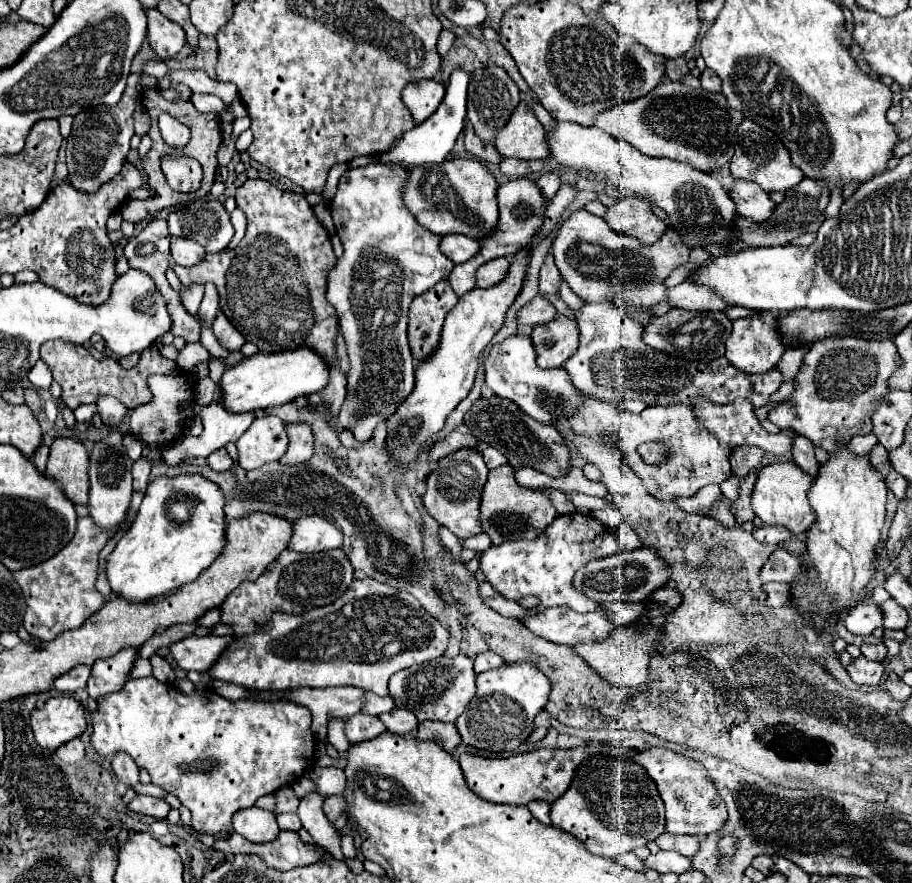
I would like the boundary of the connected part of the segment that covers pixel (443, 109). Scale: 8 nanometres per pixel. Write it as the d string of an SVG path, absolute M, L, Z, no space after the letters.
M458 68L455 69L449 77L449 87L447 87L447 95L441 101L439 109L423 123L415 125L413 129L409 129L407 133L403 133L387 151L379 153L375 157L377 163L387 165L387 167L417 167L417 165L431 165L431 163L441 163L447 159L447 155L451 153L459 133L463 131L463 119L467 115L467 85L469 85L469 73Z

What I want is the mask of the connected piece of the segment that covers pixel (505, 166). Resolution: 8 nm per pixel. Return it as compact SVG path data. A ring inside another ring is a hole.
M501 159L499 163L501 173L505 173L509 179L517 179L517 177L529 177L535 175L543 169L543 161L523 161L523 159Z

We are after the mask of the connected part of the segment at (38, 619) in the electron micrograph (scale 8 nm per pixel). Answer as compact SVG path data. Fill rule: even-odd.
M79 517L77 531L65 549L61 549L55 557L39 565L13 573L15 581L19 581L19 587L27 597L23 625L29 635L39 637L41 641L51 641L67 629L81 627L85 619L89 619L105 605L103 595L95 587L95 581L97 557L107 543L109 543L107 533L103 533L103 529L99 529L95 521L91 521L91 517Z

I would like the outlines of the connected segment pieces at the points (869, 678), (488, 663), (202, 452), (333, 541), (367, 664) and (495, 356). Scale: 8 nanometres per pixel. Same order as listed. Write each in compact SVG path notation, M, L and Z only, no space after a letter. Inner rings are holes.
M863 655L859 659L853 659L853 663L847 667L849 677L857 685L879 685L883 679L883 671L885 671L883 663L865 659Z
M487 651L487 653L481 653L481 655L477 655L477 659L475 659L475 673L479 675L479 673L483 673L483 671L497 669L499 665L503 665L503 659L501 659L497 653L493 653L493 651Z
M221 403L203 405L203 433L199 437L185 437L183 443L163 453L169 465L185 463L189 457L207 457L215 449L237 441L253 423L255 413L229 413Z
M315 513L295 521L289 549L309 553L309 551L335 549L341 547L341 543L343 543L343 533L339 525L331 521L331 517Z
M363 577L355 579L351 583L351 589L347 589L347 593L339 597L339 601L327 607L313 609L301 617L277 613L263 629L255 631L249 637L235 639L221 655L221 659L211 667L209 675L251 691L353 685L359 689L371 689L377 695L387 695L387 683L393 673L415 663L425 663L441 657L447 649L447 643L449 629L445 629L435 617L431 617L411 593L387 583L379 583L371 577ZM385 599L389 599L391 603L385 605Z
M513 335L491 349L489 357L485 359L485 385L497 397L513 401L521 411L545 425L571 417L583 407L583 393L571 383L569 373L563 367L541 369L537 365L537 353L531 337L525 335Z

